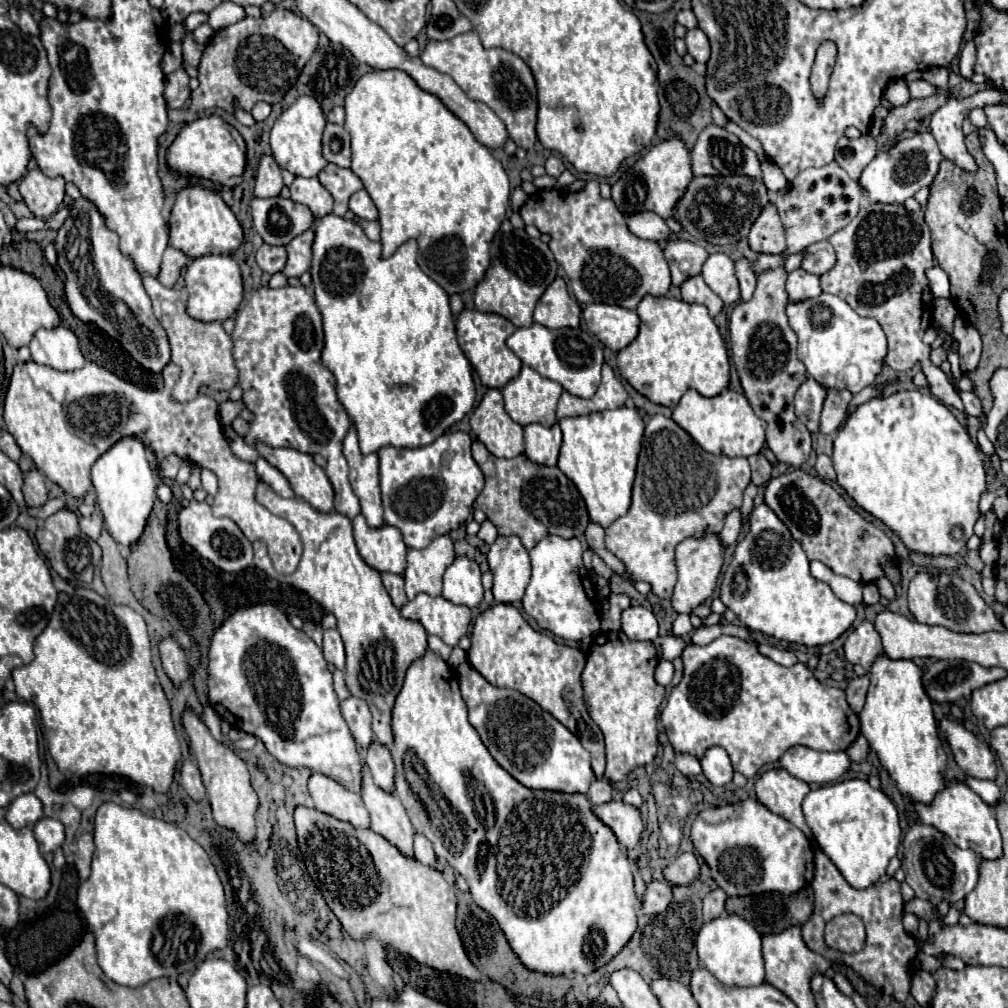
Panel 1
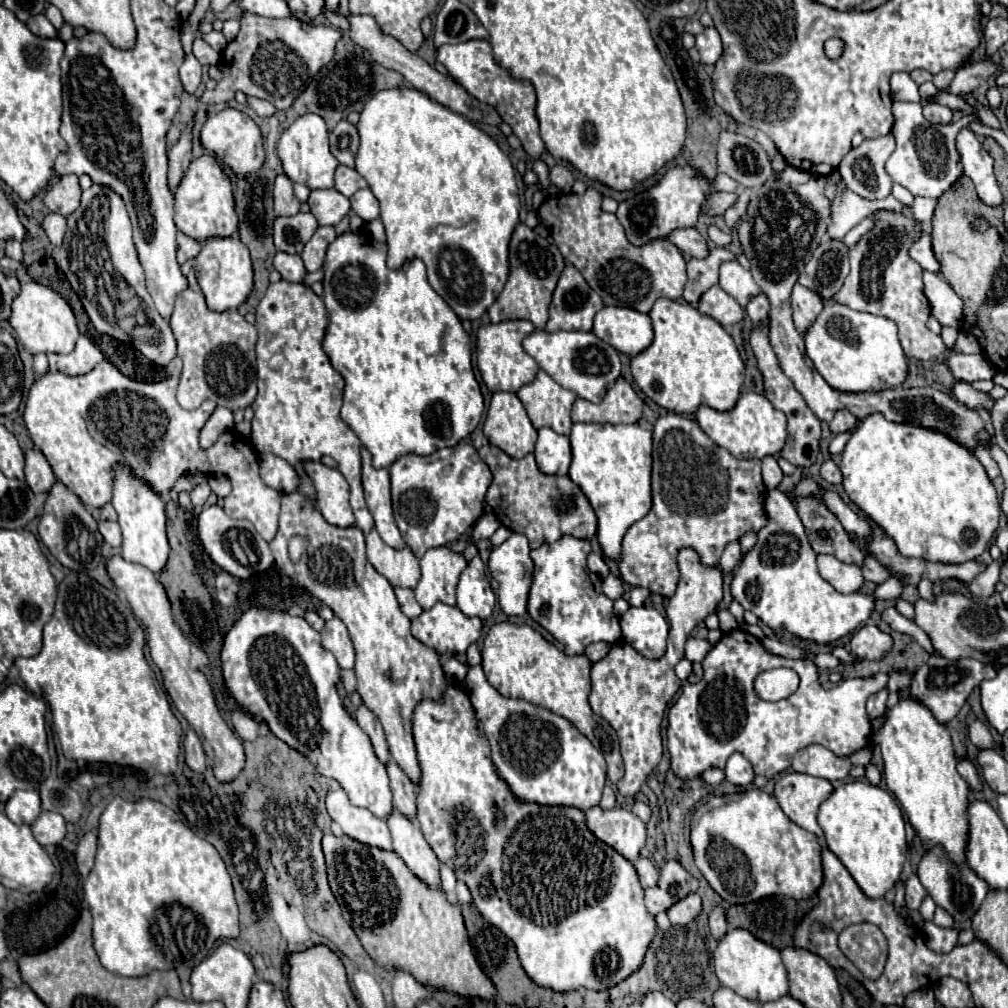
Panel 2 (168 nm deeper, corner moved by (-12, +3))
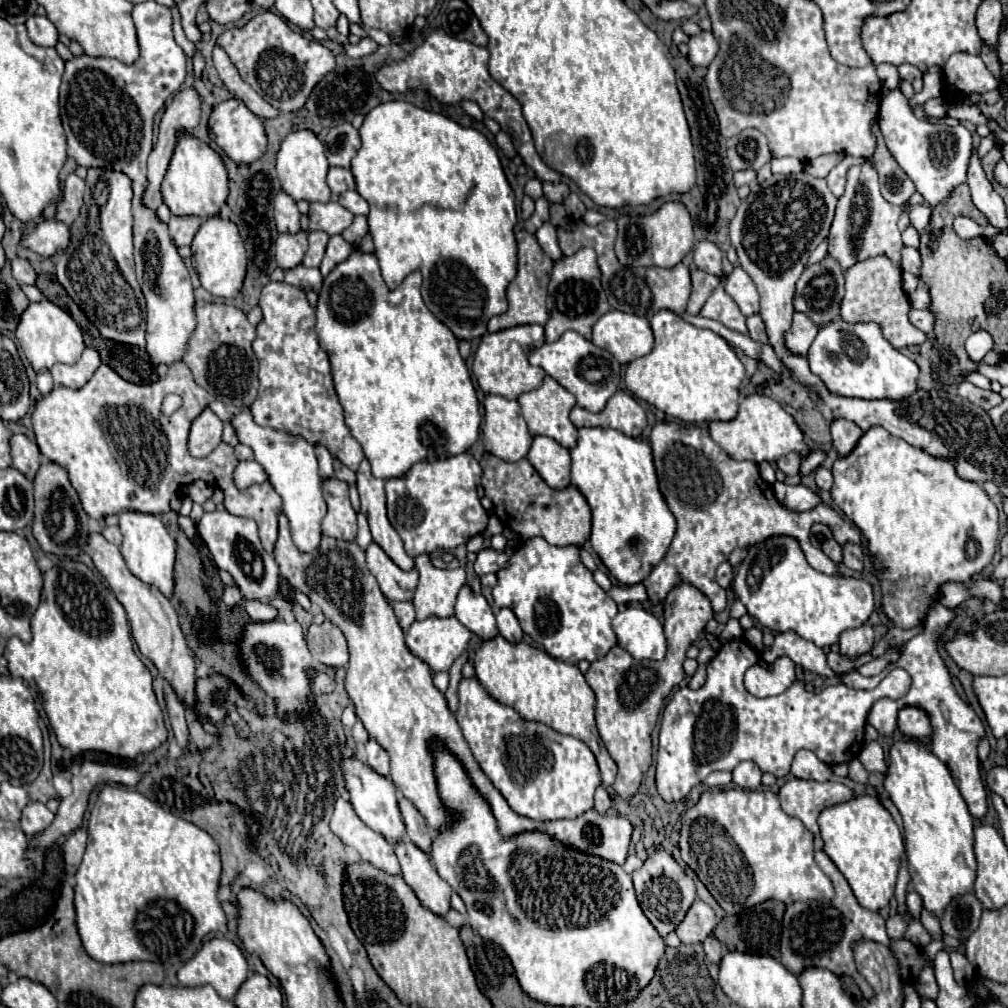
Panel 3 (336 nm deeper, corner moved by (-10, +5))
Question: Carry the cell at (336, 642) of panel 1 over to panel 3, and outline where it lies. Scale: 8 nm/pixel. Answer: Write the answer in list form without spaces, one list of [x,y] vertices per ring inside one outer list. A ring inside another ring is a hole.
[[[324,621],[322,625],[310,625],[306,641],[314,661],[336,667],[336,669],[348,663],[346,639],[338,625],[330,621]]]

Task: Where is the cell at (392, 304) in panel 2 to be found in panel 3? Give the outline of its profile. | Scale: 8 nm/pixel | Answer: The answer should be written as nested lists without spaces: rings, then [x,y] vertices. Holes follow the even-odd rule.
[[[354,249],[352,255],[338,263],[330,275],[324,279],[324,285],[320,289],[320,297],[318,297],[318,305],[316,305],[316,335],[320,341],[320,347],[328,353],[330,363],[332,363],[332,377],[334,377],[334,387],[338,393],[338,399],[344,407],[344,421],[348,425],[348,429],[352,431],[352,435],[356,437],[356,441],[362,445],[366,459],[372,465],[372,475],[380,477],[380,479],[390,479],[390,477],[400,477],[404,475],[414,463],[424,461],[424,459],[436,459],[436,457],[450,457],[450,455],[458,455],[468,451],[468,447],[478,439],[478,429],[480,429],[480,405],[478,405],[478,397],[468,373],[468,367],[464,363],[464,359],[458,353],[458,339],[456,335],[444,325],[438,323],[438,319],[434,319],[434,315],[430,315],[430,309],[426,307],[422,295],[420,295],[420,285],[422,285],[422,275],[418,271],[410,273],[396,289],[388,289],[382,275],[380,275],[380,265],[374,253],[362,253],[360,249]]]

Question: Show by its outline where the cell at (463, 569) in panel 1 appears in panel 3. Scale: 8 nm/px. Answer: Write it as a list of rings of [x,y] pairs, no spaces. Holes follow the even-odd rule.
[[[464,585],[458,593],[456,617],[464,627],[480,635],[482,639],[490,639],[496,635],[496,619],[492,607],[488,605],[484,595],[474,593],[468,585]]]

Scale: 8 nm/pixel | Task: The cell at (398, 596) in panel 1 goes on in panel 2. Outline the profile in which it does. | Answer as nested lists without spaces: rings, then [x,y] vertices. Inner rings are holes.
[[[396,587],[396,597],[398,597],[398,605],[400,605],[402,613],[408,619],[416,619],[422,613],[420,605],[414,599],[414,591],[412,589],[400,589],[400,587]]]

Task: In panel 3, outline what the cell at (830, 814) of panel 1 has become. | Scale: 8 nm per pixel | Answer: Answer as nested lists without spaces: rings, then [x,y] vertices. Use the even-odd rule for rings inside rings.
[[[862,793],[850,801],[826,807],[818,817],[818,825],[824,841],[824,853],[848,879],[858,903],[870,911],[886,907],[894,895],[904,843],[898,825],[880,799]]]

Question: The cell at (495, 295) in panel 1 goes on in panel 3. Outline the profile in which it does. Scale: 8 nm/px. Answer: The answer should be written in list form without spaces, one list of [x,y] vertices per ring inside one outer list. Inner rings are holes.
[[[516,231],[516,241],[518,241],[518,273],[508,285],[508,311],[502,315],[496,315],[488,323],[488,331],[500,331],[506,327],[514,325],[524,325],[524,323],[538,323],[544,325],[548,321],[548,309],[546,309],[546,289],[550,281],[550,271],[554,261],[544,253],[544,249],[538,245],[536,237],[530,235],[528,231]]]

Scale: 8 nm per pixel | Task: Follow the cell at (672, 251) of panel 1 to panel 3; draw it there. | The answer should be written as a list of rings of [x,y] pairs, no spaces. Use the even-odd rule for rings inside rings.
[[[694,269],[692,271],[692,293],[690,293],[690,299],[688,299],[686,313],[698,315],[698,311],[702,309],[702,305],[710,297],[710,293],[718,287],[718,283],[720,283],[720,277],[706,273],[702,269]]]

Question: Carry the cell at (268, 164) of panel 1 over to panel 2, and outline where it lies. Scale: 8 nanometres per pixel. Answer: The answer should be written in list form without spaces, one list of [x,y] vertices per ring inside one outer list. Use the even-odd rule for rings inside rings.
[[[280,175],[274,183],[274,213],[278,217],[290,217],[300,211],[300,201],[294,197],[292,181]]]

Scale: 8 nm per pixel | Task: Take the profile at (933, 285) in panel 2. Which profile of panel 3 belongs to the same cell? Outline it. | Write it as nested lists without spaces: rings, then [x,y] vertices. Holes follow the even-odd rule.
[[[904,247],[902,249],[902,269],[912,273],[914,277],[920,277],[920,267],[922,267],[922,259],[920,259],[920,253],[918,249],[912,249],[912,247]]]

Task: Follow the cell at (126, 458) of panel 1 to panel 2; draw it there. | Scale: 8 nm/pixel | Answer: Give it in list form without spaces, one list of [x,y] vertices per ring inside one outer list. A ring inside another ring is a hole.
[[[116,465],[112,505],[118,513],[118,523],[122,527],[122,537],[124,537],[122,557],[126,561],[140,563],[148,567],[152,573],[160,575],[160,571],[164,569],[168,561],[168,553],[170,553],[170,545],[166,539],[166,515],[164,515],[162,497],[156,495],[152,489],[148,489],[142,481],[132,477],[132,473],[126,467]]]

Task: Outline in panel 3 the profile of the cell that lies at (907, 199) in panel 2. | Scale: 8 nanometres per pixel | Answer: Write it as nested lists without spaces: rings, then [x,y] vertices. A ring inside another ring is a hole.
[[[876,129],[876,135],[878,135],[878,143],[876,143],[876,151],[874,151],[872,159],[876,161],[876,167],[878,167],[882,195],[884,195],[886,201],[890,201],[894,205],[904,205],[908,201],[908,197],[916,191],[914,183],[898,167],[898,163],[892,159],[892,155],[886,149],[884,139],[882,139],[882,135],[880,135],[878,129]]]

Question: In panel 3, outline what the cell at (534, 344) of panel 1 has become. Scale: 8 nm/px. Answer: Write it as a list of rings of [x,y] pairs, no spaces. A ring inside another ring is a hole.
[[[566,331],[558,341],[554,343],[544,343],[542,347],[538,349],[532,349],[530,355],[528,355],[530,363],[532,365],[538,365],[546,371],[546,375],[554,377],[564,389],[568,389],[574,397],[576,397],[576,403],[592,413],[598,413],[602,411],[602,407],[606,405],[606,401],[616,393],[618,389],[618,383],[620,383],[620,363],[614,359],[614,355],[610,355],[610,351],[602,349],[602,347],[596,347],[592,341],[584,339],[582,335],[578,335],[576,331]]]

